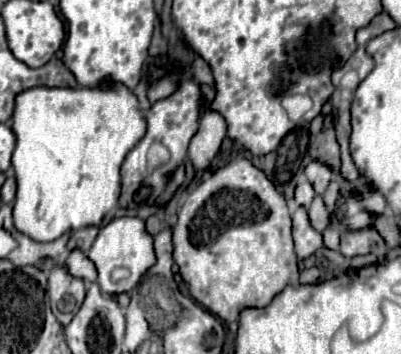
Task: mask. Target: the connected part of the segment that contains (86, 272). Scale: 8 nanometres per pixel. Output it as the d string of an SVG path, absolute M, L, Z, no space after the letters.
M73 250L69 254L69 258L65 260L65 266L69 270L69 274L77 276L77 278L83 278L87 282L95 282L97 280L97 270L95 270L95 264L81 252L81 250Z

